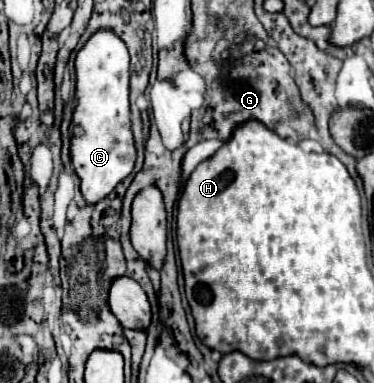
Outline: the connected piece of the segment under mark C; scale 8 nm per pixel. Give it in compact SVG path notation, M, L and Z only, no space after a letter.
M98 29L76 55L76 97L78 97L78 107L74 111L72 125L70 125L72 167L74 167L76 175L82 181L80 191L84 195L86 203L100 201L122 179L126 179L134 171L136 145L134 145L134 135L132 135L132 127L130 127L128 93L130 93L130 53L128 53L128 47L120 39L120 35L116 35L112 29Z

